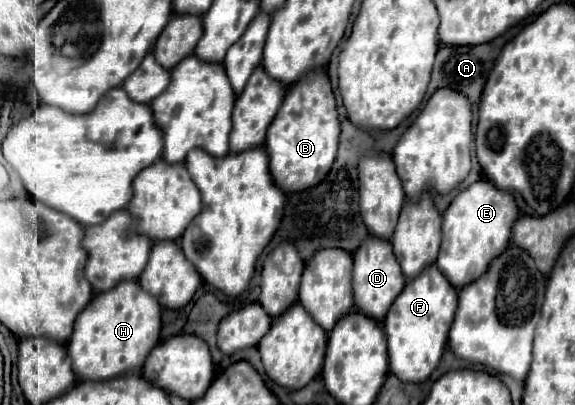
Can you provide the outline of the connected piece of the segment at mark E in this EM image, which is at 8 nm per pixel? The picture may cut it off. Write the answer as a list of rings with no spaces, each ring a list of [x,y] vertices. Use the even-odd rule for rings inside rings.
[[[479,180],[465,192],[457,194],[443,214],[441,248],[437,256],[437,268],[451,280],[453,288],[463,288],[487,272],[487,264],[507,248],[511,240],[511,226],[517,220],[519,210],[509,192],[499,192],[493,184]]]

